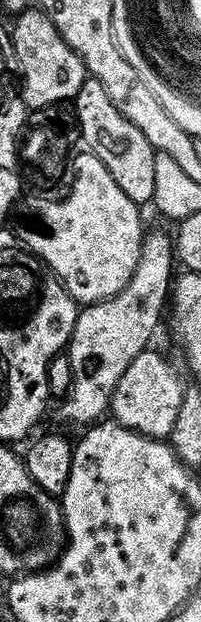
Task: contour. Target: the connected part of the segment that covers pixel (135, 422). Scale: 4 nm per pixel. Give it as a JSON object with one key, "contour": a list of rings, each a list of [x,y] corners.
{"contour":[[[155,348],[146,349],[134,356],[134,360],[130,360],[130,368],[122,372],[122,380],[118,380],[112,393],[111,417],[147,438],[167,439],[178,416],[178,404],[182,404],[184,387],[185,383],[180,382],[175,368]]]}

